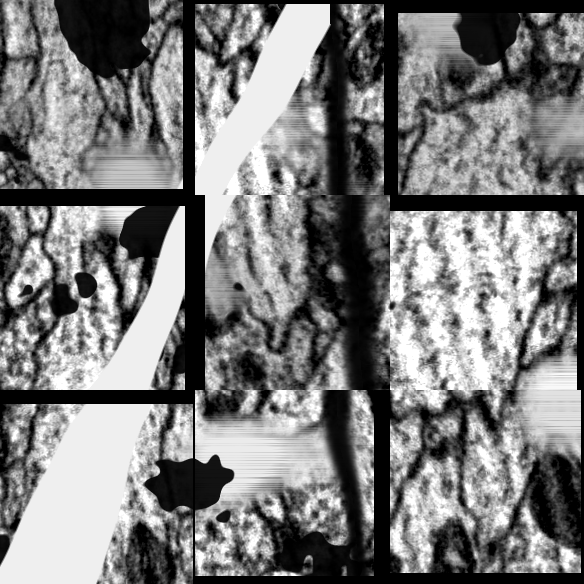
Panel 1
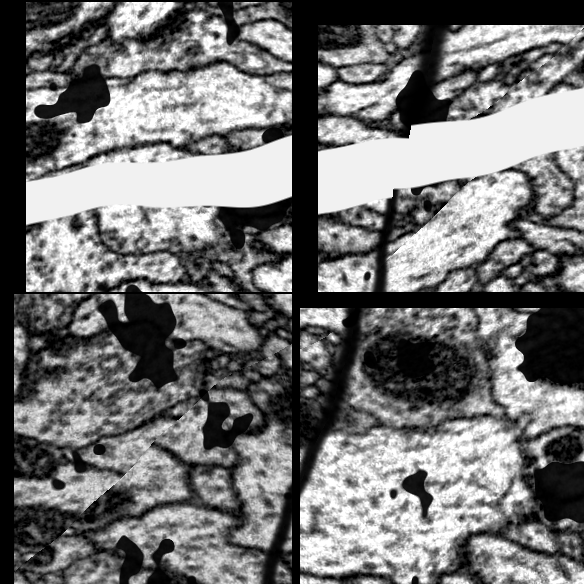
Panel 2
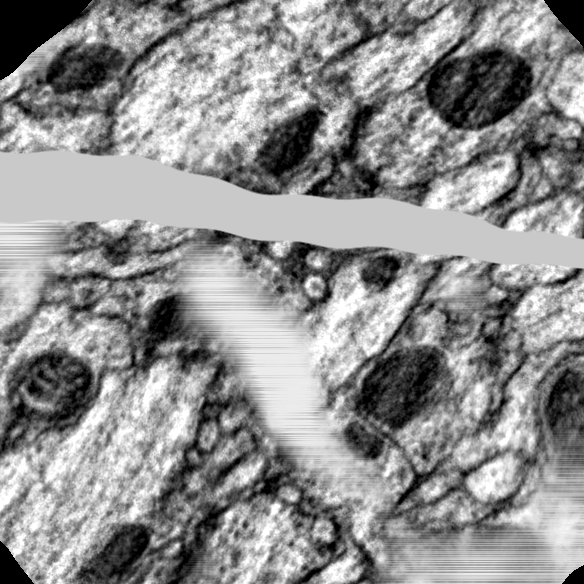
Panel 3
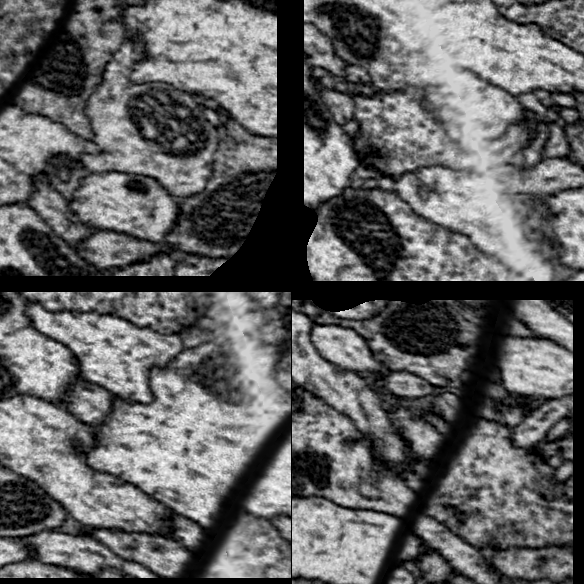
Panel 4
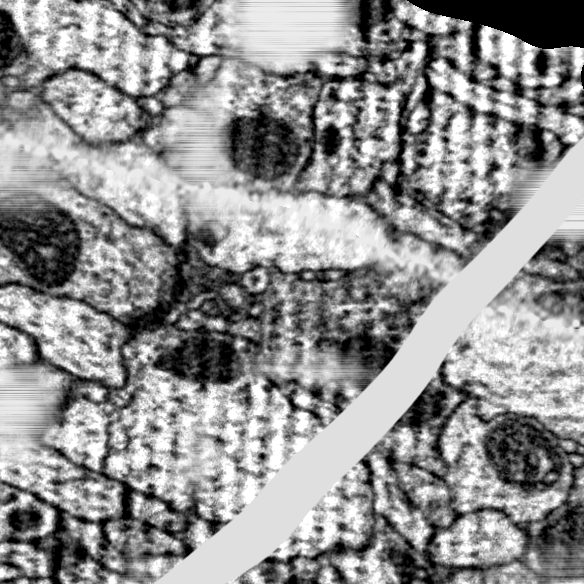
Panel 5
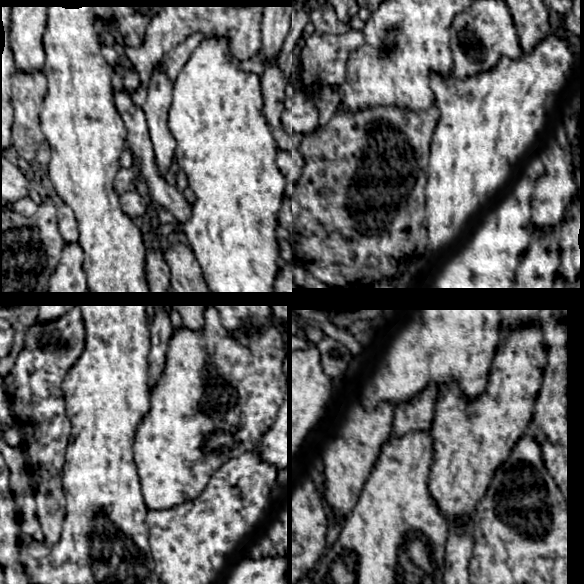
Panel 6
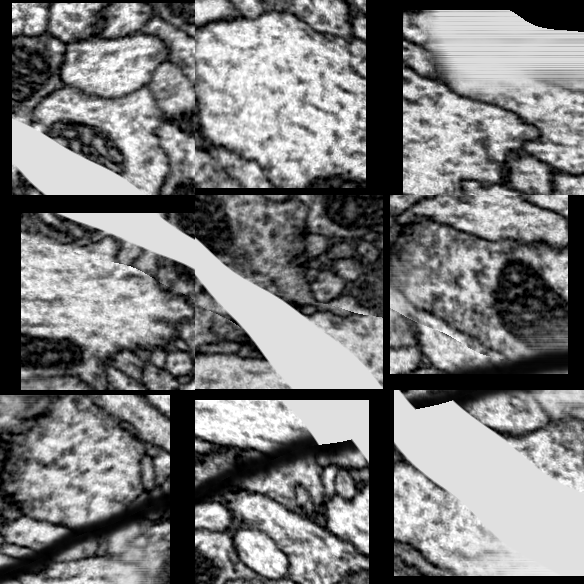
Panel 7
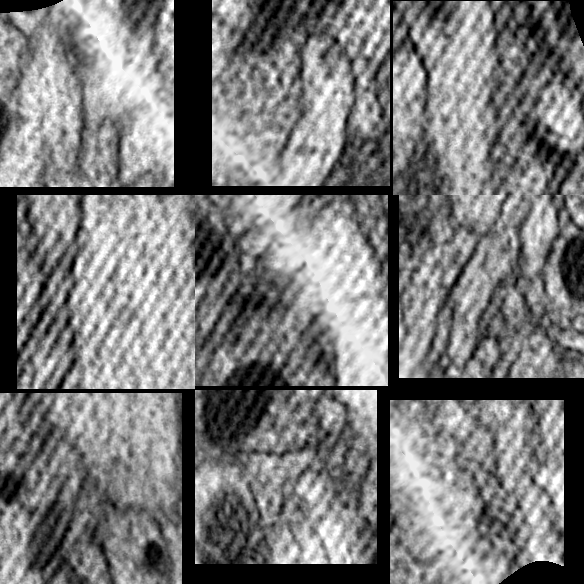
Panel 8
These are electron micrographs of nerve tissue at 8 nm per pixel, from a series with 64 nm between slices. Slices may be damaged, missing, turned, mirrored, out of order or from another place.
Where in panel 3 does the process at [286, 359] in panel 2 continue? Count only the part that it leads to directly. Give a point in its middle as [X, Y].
[318, 259]

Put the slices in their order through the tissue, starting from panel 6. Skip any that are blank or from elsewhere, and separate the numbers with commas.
6, 1, 2, 8, 4, 7, 5, 3

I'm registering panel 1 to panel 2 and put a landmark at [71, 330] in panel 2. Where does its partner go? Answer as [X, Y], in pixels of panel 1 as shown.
[276, 523]

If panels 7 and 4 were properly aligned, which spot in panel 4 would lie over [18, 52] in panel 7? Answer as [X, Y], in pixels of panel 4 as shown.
[209, 241]

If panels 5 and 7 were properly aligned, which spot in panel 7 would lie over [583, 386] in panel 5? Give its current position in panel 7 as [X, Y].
[52, 285]

